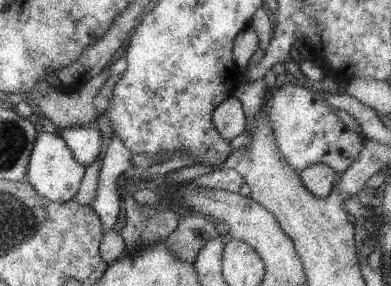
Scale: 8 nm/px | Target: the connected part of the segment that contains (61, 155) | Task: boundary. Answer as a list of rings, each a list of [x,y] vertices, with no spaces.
[[[39,132],[28,158],[25,181],[33,187],[39,196],[62,203],[71,199],[78,191],[85,169],[73,158],[63,139],[53,133]]]

